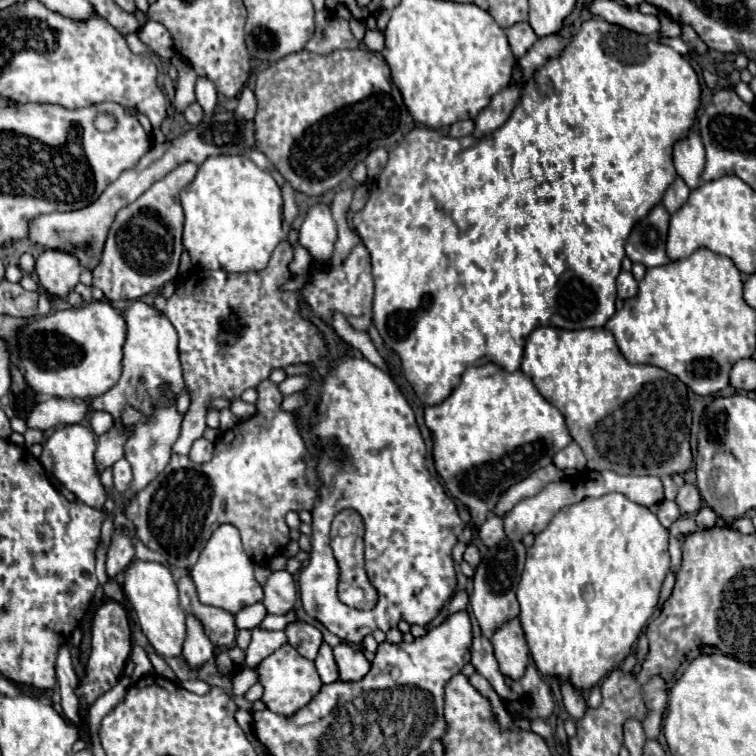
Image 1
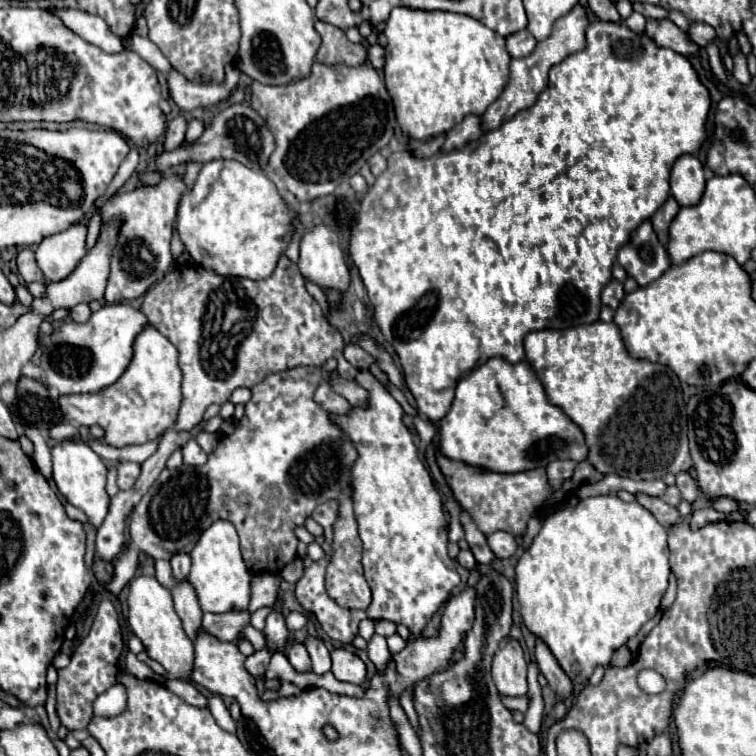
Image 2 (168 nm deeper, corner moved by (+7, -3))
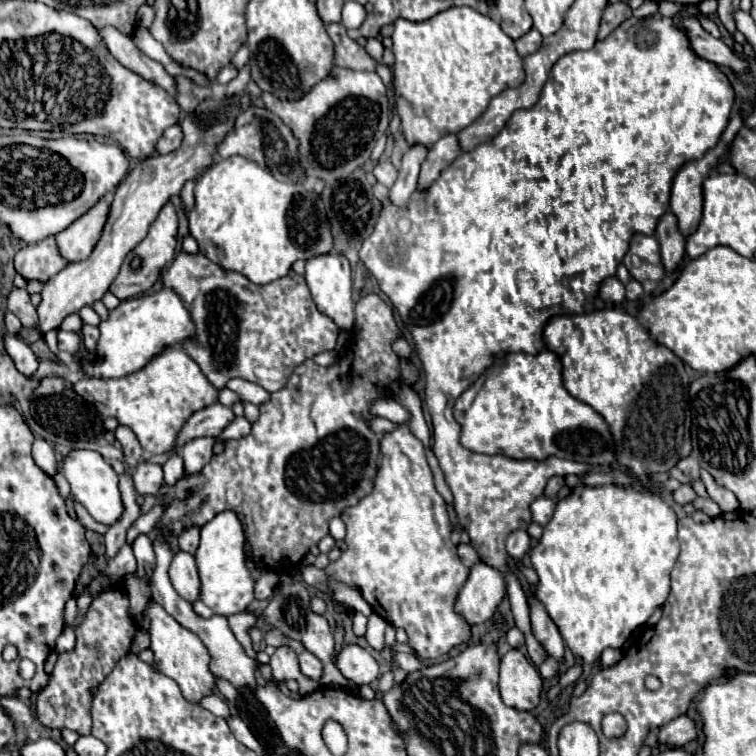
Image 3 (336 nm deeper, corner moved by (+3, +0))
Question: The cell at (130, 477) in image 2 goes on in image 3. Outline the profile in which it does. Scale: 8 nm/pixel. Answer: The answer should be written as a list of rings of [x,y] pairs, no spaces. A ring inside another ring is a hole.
[[[139,461],[137,471],[133,475],[133,483],[135,483],[135,489],[141,495],[147,495],[147,493],[157,495],[159,487],[163,485],[161,465],[155,465],[155,463],[149,463],[149,461]]]

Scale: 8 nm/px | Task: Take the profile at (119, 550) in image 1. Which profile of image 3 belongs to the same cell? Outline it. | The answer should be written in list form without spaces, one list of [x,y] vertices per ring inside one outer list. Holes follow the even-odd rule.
[[[213,403],[197,413],[193,413],[183,427],[177,431],[175,445],[173,449],[181,449],[187,441],[197,439],[197,437],[217,437],[231,421],[233,421],[233,411],[221,403]]]

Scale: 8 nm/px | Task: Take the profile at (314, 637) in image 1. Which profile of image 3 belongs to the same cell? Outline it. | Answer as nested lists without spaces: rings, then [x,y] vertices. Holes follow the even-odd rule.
[[[303,651],[299,655],[299,667],[301,667],[301,673],[307,675],[309,679],[315,679],[315,681],[321,679],[321,661],[313,653]]]

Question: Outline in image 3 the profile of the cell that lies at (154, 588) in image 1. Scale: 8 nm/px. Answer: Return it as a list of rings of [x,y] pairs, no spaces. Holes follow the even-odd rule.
[[[149,601],[147,607],[145,607],[145,619],[149,621],[149,637],[151,637],[151,651],[155,655],[155,665],[159,667],[159,671],[167,677],[171,677],[179,687],[181,687],[181,693],[187,701],[191,703],[197,703],[201,697],[209,695],[213,691],[213,685],[215,685],[215,677],[211,675],[209,671],[209,655],[207,655],[207,649],[205,645],[201,643],[201,639],[181,627],[159,603],[155,601]]]

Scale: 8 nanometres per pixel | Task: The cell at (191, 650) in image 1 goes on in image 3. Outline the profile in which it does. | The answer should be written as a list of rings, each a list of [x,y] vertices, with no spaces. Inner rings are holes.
[[[175,553],[171,567],[169,567],[169,577],[175,587],[175,591],[189,603],[195,603],[201,595],[201,581],[197,575],[195,567],[195,557],[189,553]]]

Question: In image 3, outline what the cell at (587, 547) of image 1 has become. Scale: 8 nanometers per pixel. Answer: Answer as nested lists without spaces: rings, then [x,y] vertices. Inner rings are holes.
[[[601,485],[601,487],[575,487],[571,491],[571,495],[567,499],[561,499],[557,503],[557,509],[555,509],[555,515],[553,519],[545,525],[545,531],[543,531],[543,537],[539,539],[539,545],[535,545],[529,553],[531,557],[531,563],[533,563],[533,569],[537,571],[537,589],[535,589],[535,597],[537,601],[541,601],[545,605],[545,609],[549,611],[549,617],[553,619],[553,623],[559,627],[559,633],[563,637],[563,641],[569,645],[569,649],[573,651],[575,657],[581,659],[583,665],[591,665],[593,661],[599,659],[599,655],[603,653],[603,649],[607,647],[613,647],[613,649],[619,649],[623,647],[623,643],[629,639],[629,635],[647,623],[647,619],[653,615],[653,611],[657,607],[661,607],[665,603],[665,599],[669,597],[669,573],[677,561],[677,555],[679,555],[679,541],[677,541],[677,517],[673,513],[673,509],[655,493],[647,491],[647,493],[641,493],[641,491],[633,491],[633,489],[625,489],[625,487],[619,487],[619,485]]]

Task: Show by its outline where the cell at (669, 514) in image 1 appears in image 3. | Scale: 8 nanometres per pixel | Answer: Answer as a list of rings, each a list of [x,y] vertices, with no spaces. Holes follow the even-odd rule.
[[[697,497],[697,499],[693,501],[693,507],[699,509],[699,511],[703,511],[703,513],[707,513],[709,517],[717,517],[717,515],[721,513],[719,505],[717,505],[715,501],[711,501],[711,499],[701,499],[701,497]]]

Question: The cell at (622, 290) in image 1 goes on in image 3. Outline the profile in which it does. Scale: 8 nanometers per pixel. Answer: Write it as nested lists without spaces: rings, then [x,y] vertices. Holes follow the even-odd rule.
[[[609,277],[603,281],[603,285],[599,289],[599,297],[607,305],[621,305],[625,299],[625,285],[617,277]]]

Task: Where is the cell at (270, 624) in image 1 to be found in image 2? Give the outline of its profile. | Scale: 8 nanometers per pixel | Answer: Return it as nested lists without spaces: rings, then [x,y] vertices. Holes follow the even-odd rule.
[[[291,612],[287,616],[287,628],[293,632],[293,630],[301,630],[303,626],[307,624],[307,616],[303,612]]]

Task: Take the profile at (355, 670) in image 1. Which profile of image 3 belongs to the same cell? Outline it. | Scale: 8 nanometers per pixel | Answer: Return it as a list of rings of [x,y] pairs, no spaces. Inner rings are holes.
[[[345,645],[335,661],[337,669],[357,685],[369,685],[379,677],[377,661],[359,645]]]

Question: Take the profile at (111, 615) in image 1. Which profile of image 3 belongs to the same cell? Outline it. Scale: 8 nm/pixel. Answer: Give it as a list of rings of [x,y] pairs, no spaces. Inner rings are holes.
[[[103,591],[99,597],[93,599],[91,607],[87,609],[85,621],[75,629],[77,645],[67,655],[59,655],[55,669],[51,673],[49,685],[37,697],[37,719],[49,729],[71,729],[79,735],[91,733],[91,701],[93,689],[97,689],[115,663],[129,653],[131,641],[135,637],[135,623],[131,621],[129,613],[129,599],[125,591]]]

